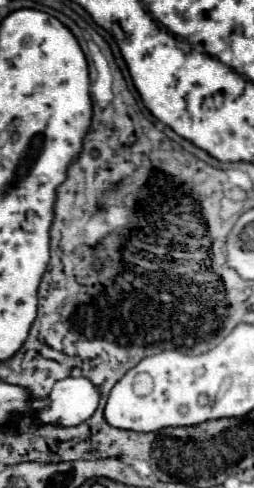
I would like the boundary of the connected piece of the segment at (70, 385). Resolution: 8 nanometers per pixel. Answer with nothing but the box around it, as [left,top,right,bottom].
[34,377,100,425]

